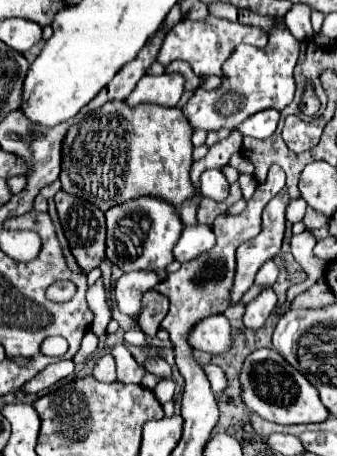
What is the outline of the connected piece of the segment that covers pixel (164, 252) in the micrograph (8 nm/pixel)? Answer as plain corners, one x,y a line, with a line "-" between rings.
137,197
105,211
107,217
107,259
125,273
149,269
163,273
173,261
173,247
183,231
177,209
159,197

